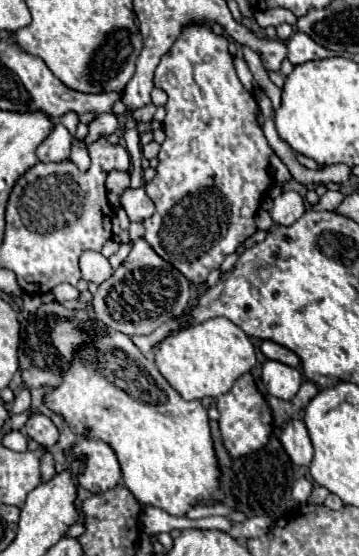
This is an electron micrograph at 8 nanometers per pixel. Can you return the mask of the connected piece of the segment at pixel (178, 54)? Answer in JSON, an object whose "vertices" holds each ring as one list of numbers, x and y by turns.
{"vertices":[[188,23,186,27,182,27,178,39,174,41,174,45,170,47,170,51,160,59,158,67,156,67,156,73,154,73,154,85,156,87,162,87,166,93,168,93,168,117,164,119,164,127,166,127,166,141,162,143,162,149,158,153,158,167,156,167,156,175,150,183,146,183,146,193,148,197,154,201,156,205,156,211,152,217,144,219,144,229,146,229,146,235,144,239,152,245,152,249,164,259,168,261,170,265,174,265,190,283,194,285,202,285,208,277,208,273,212,269,218,269,220,263,224,261,226,255,234,253,236,247,246,239,250,237,254,231,256,231,256,223,254,223,254,215,256,215,256,209,262,201,262,197,266,195,266,189,268,185,272,183,272,177,270,177,270,155,274,153,270,149,270,145,266,143,266,137,262,133,262,129,258,127,256,123,256,111,258,111,258,103,256,99,244,89,244,85,240,83,240,79,236,77,236,69,234,69,234,57,230,55,228,51,228,39,224,35,216,35,208,23]]}

